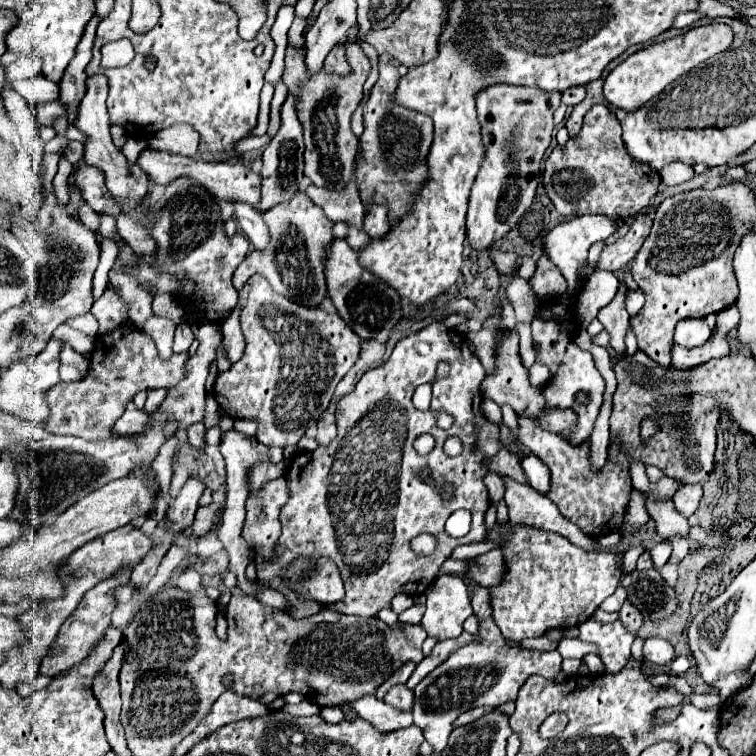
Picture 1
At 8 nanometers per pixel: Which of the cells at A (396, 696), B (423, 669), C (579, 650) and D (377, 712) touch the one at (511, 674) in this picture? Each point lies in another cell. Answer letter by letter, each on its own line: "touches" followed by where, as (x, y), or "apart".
A: touches (413, 698)
B: touches (446, 659)
C: touches (560, 654)
D: touches (412, 716)

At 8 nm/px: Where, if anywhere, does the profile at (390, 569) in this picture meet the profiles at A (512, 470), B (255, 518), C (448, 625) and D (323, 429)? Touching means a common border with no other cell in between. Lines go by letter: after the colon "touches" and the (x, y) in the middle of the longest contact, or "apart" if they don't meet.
A: touches (488, 458)
B: touches (279, 514)
C: touches (431, 583)
D: touches (334, 438)

